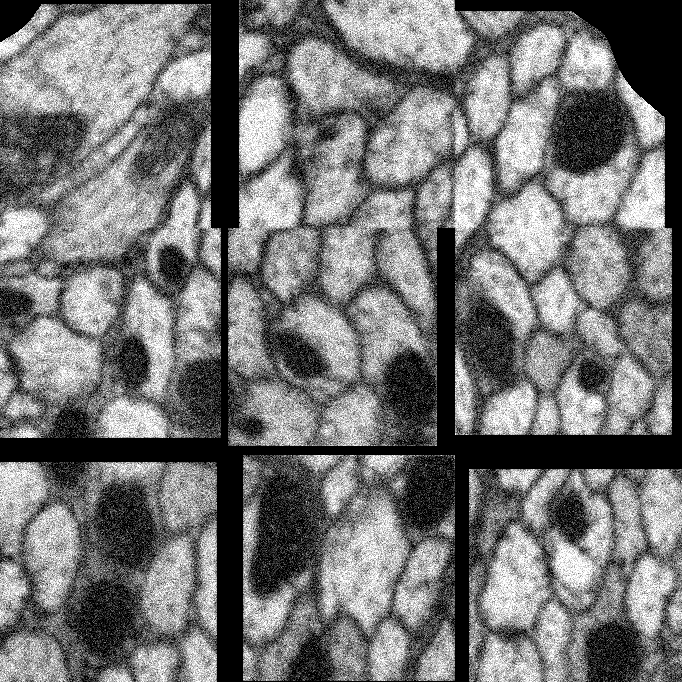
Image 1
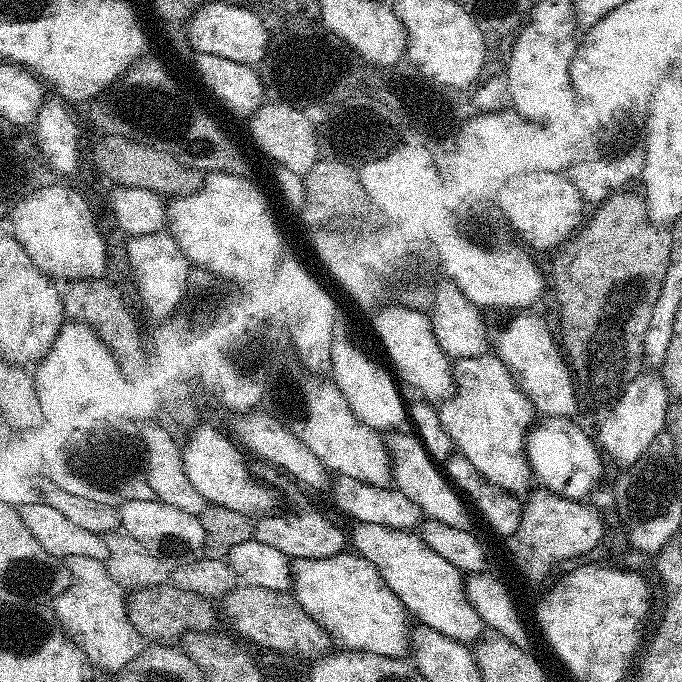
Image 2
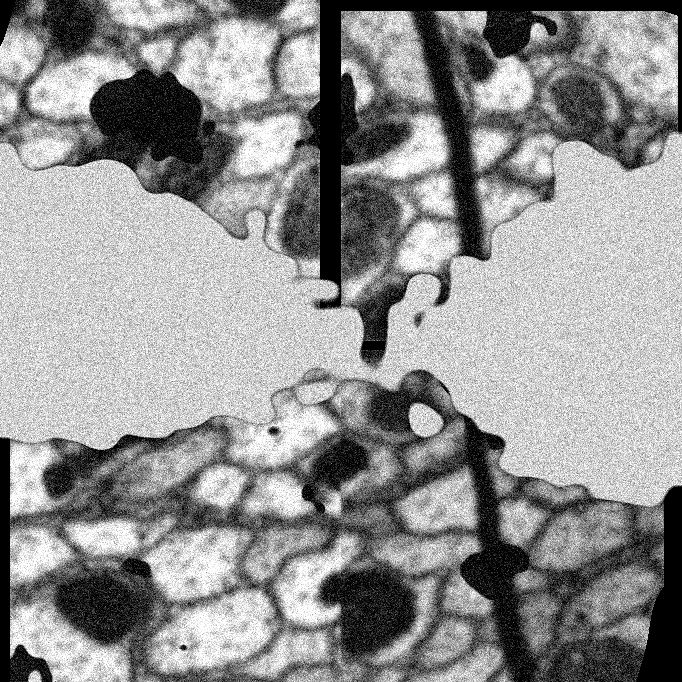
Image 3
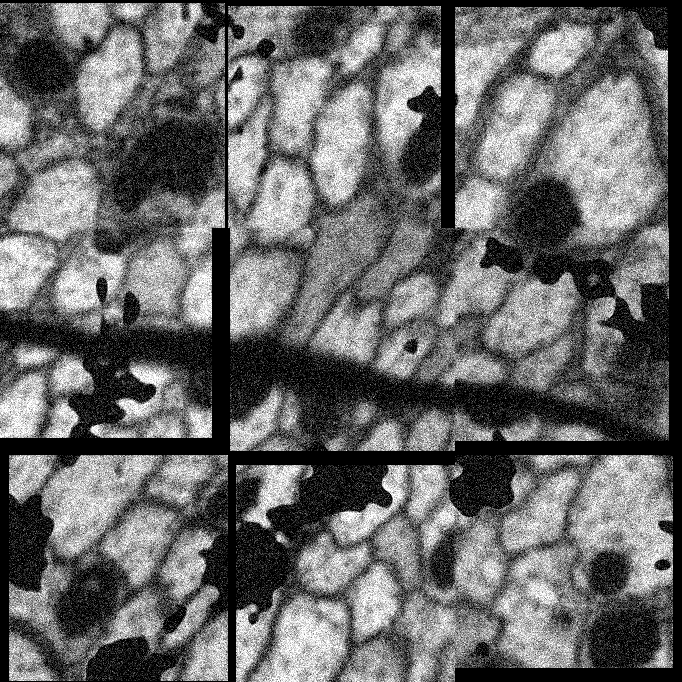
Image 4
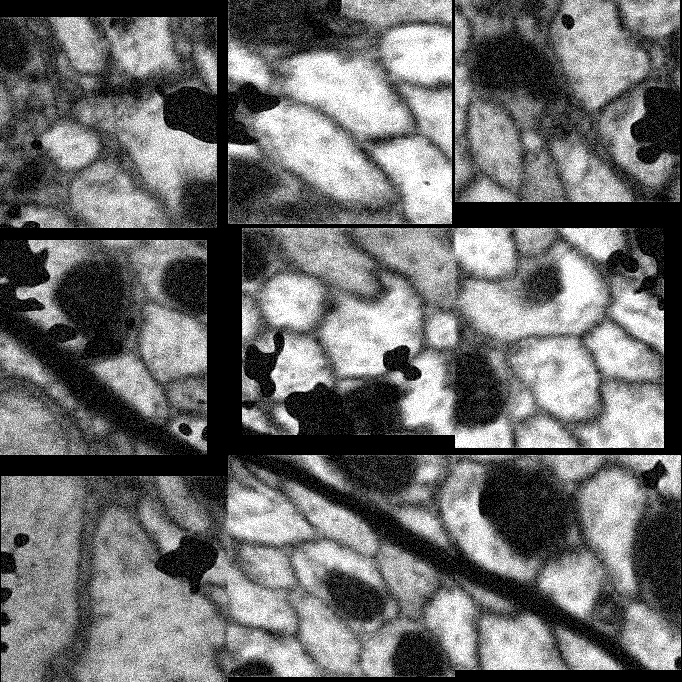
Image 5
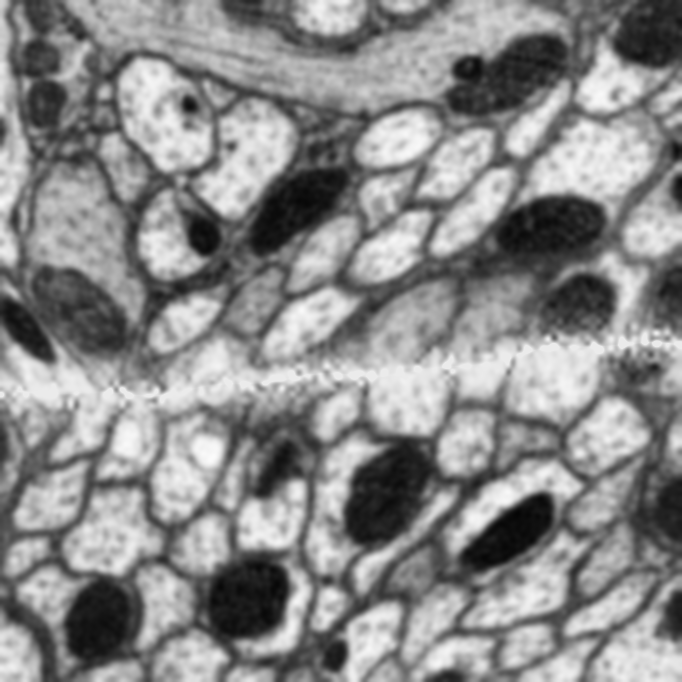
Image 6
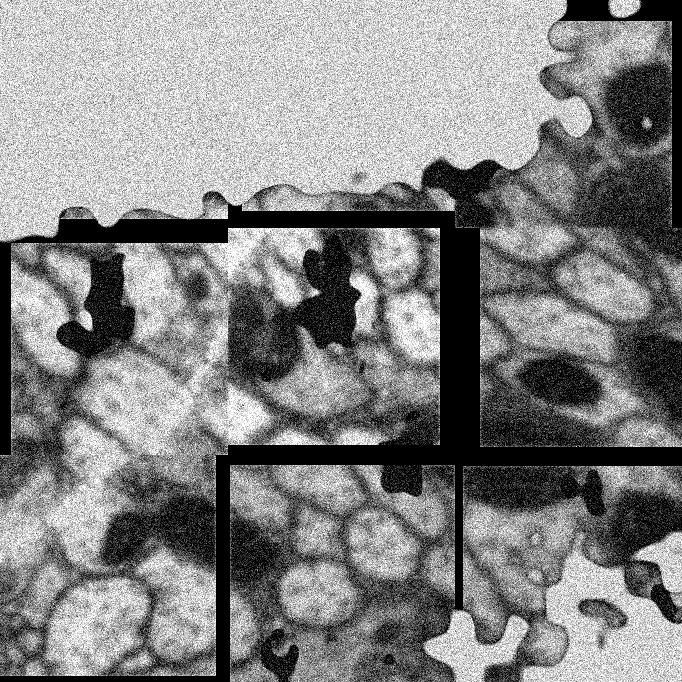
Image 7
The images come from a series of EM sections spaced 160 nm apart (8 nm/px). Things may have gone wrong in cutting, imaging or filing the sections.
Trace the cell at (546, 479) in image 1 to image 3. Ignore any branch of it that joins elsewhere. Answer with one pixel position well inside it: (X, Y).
(413, 556)

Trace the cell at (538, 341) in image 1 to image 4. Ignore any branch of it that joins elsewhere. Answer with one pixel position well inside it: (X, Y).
(399, 544)

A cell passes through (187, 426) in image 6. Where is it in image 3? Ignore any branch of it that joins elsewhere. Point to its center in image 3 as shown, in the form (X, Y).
(431, 249)

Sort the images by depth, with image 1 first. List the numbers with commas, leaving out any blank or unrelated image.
1, 2, 3, 4, 5, 6, 7

